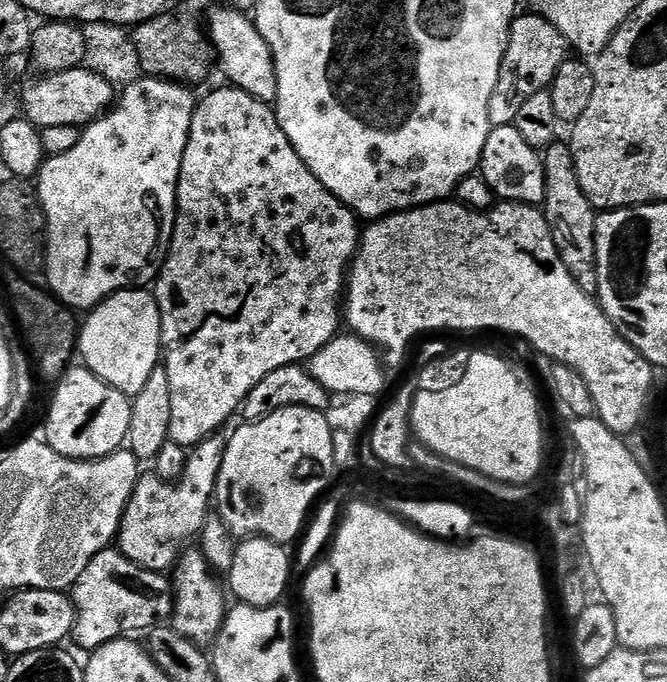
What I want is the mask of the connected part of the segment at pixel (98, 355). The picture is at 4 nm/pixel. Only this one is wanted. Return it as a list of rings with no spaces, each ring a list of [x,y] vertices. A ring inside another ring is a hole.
[[[127,288],[107,296],[83,317],[78,328],[78,356],[83,367],[129,398],[145,389],[162,360],[160,311],[155,295],[143,288]]]

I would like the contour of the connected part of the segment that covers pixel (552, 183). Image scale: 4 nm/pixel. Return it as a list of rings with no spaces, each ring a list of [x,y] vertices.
[[[557,142],[543,149],[542,159],[546,174],[546,194],[542,211],[550,226],[550,234],[554,238],[554,246],[558,246],[558,254],[562,262],[566,262],[566,270],[570,270],[570,278],[582,286],[589,294],[595,293],[598,286],[598,266],[596,265],[596,217],[597,209],[592,207],[590,198],[582,190],[582,182],[578,182],[578,170],[574,166],[574,154],[567,143]]]

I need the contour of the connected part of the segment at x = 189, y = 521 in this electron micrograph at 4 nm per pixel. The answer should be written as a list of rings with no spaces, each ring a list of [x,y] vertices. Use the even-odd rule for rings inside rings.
[[[217,434],[196,445],[187,453],[185,472],[176,483],[163,481],[155,474],[141,475],[120,523],[118,547],[122,555],[130,558],[130,562],[134,562],[146,570],[168,574],[175,569],[176,565],[180,563],[180,557],[189,551],[191,544],[188,543],[191,540],[193,543],[199,537],[204,524],[210,519],[210,501],[216,494],[216,475],[220,473],[222,458],[227,445],[228,436],[224,434]]]

